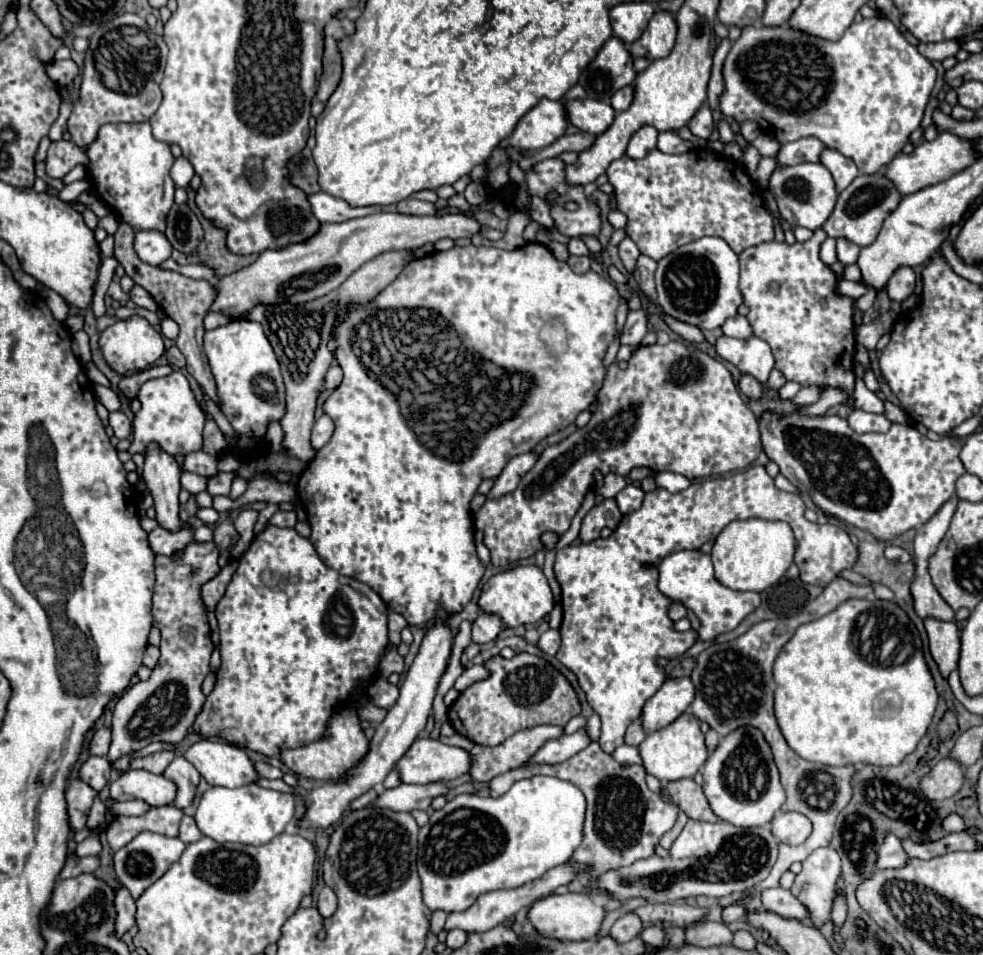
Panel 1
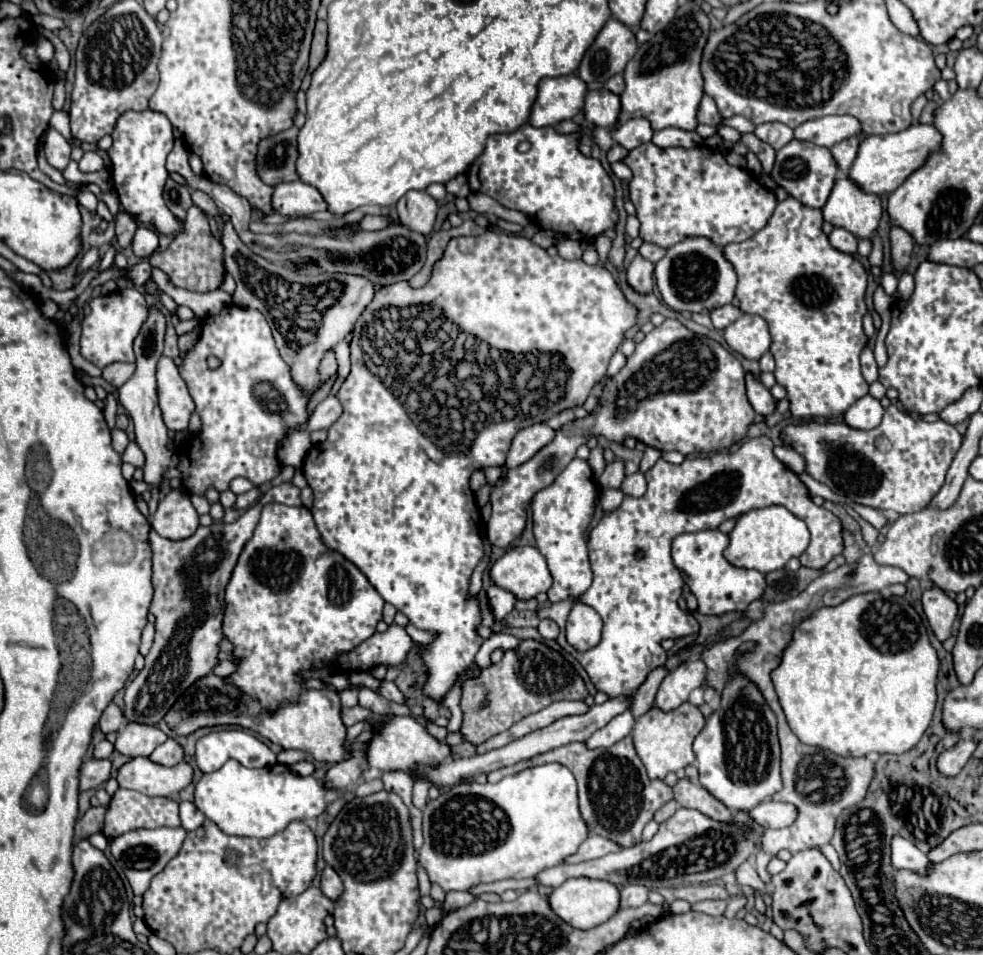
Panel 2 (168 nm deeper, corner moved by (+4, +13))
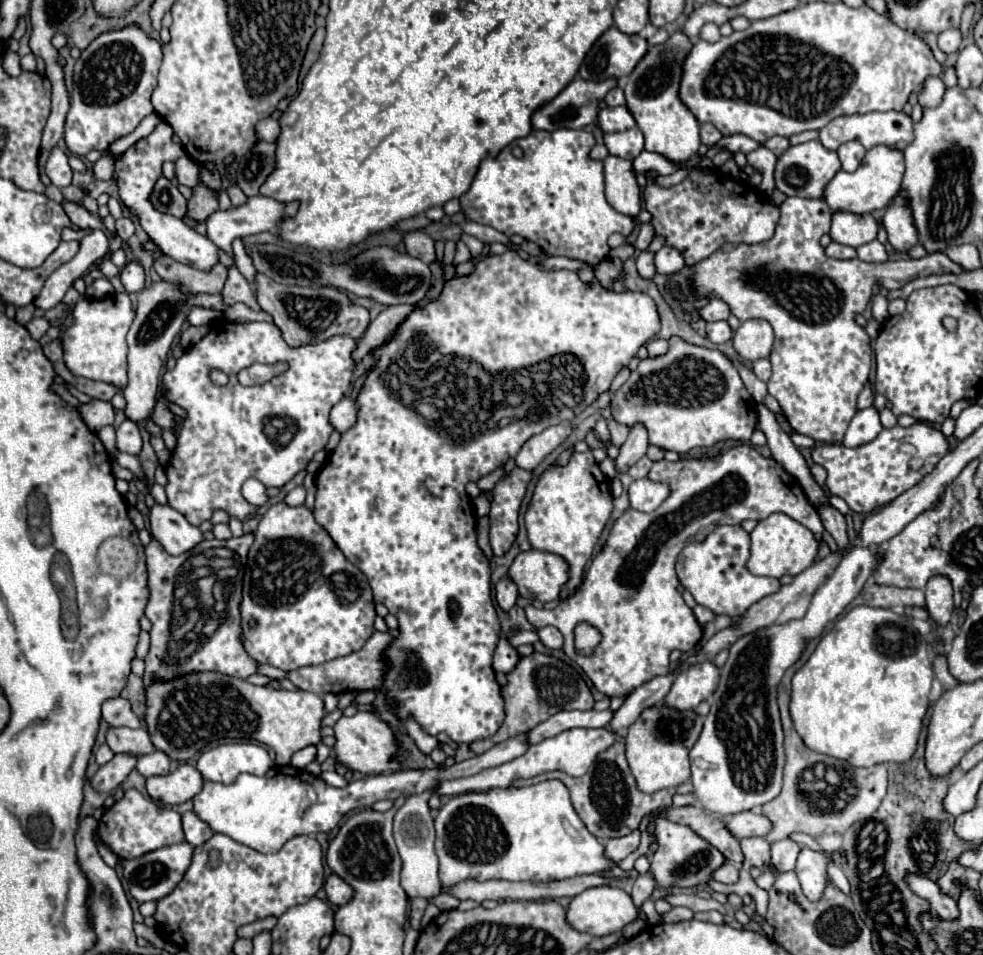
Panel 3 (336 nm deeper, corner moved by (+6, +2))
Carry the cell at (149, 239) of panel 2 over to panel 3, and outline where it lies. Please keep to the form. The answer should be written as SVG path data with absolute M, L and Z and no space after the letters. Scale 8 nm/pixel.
M138 260L128 262L122 268L120 278L122 278L122 284L128 292L140 292L144 288L144 268L142 268L142 264Z

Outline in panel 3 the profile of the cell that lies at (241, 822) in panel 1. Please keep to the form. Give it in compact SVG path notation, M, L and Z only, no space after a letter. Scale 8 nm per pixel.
M516 736L512 740L496 744L480 756L456 762L450 768L436 766L424 770L400 770L392 774L366 776L360 780L352 780L346 788L328 786L320 778L294 766L274 766L266 772L266 776L240 774L232 784L204 782L202 792L194 796L194 812L212 828L212 832L226 834L232 840L258 852L278 852L294 836L330 832L350 810L368 808L372 802L382 798L396 800L400 796L414 796L446 780L474 776L486 768L494 768L514 760L522 756L526 750L528 744L524 744L524 736Z

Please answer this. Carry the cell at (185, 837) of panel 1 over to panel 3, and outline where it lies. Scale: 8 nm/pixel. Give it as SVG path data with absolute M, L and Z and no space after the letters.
M184 812L182 814L182 828L184 828L186 842L192 844L192 846L204 844L214 834L210 830L210 826L206 822L202 822L194 812Z

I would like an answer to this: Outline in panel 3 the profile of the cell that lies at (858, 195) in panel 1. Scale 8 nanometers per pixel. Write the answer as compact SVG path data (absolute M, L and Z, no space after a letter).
M836 210L832 214L832 228L828 234L838 244L858 248L862 244L876 240L878 222L872 214L852 214Z

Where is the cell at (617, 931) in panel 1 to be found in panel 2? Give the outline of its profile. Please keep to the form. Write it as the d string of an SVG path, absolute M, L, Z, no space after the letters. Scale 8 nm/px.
M626 885L626 887L622 887L620 897L622 897L622 901L620 901L622 909L638 907L648 901L648 889L644 885Z

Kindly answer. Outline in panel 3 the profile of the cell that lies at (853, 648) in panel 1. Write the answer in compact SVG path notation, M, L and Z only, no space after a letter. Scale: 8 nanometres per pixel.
M856 606L822 636L806 664L792 676L790 716L802 742L818 754L846 760L852 766L908 762L918 748L932 676L928 644L908 616L894 614L888 608Z

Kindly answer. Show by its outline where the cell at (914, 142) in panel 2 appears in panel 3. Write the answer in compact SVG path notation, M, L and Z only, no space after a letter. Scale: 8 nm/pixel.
M874 146L866 152L862 164L856 172L836 172L836 176L830 180L830 184L824 190L824 202L830 206L830 210L846 210L854 214L868 214L878 208L886 208L894 196L900 192L900 182L904 174L904 154L902 150L896 150L892 146Z

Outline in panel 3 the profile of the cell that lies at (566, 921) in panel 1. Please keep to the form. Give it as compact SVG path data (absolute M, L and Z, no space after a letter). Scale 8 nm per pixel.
M598 886L598 888L588 888L580 894L576 894L570 904L566 906L566 922L578 930L586 932L590 936L606 936L612 932L620 932L626 924L634 922L638 918L638 910L632 902L632 898L616 888L616 886Z

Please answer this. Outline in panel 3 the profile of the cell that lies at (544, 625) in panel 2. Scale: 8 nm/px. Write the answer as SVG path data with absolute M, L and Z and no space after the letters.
M552 626L540 628L540 630L538 630L538 636L540 636L542 644L544 644L544 646L548 646L548 648L560 648L560 646L562 646L562 642L564 642L562 634L560 634L556 628L552 628Z

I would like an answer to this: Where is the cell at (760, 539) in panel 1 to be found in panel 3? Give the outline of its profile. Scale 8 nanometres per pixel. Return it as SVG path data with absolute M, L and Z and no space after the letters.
M770 514L768 518L760 520L758 526L750 532L750 558L746 562L746 568L756 576L770 576L770 578L780 578L784 574L796 576L814 562L816 552L818 542L814 540L808 528L804 528L786 514Z

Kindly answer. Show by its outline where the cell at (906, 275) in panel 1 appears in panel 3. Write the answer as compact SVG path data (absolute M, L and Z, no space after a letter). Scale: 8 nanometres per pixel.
M896 196L892 206L886 210L882 224L888 232L888 242L896 252L910 252L918 244L918 232L912 222L912 212L900 196Z

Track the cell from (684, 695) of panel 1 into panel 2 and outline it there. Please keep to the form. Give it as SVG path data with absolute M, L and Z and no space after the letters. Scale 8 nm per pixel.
M696 657L682 663L664 677L656 693L656 707L660 707L662 711L676 709L684 701L688 701L690 691L702 687L704 679L706 679L706 663L702 659Z

